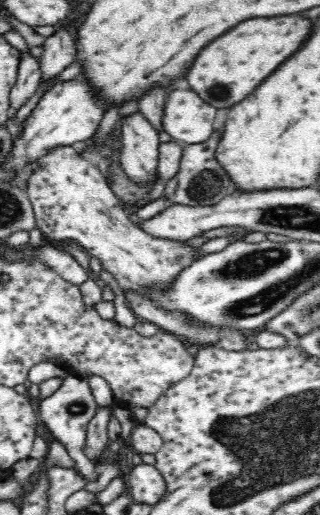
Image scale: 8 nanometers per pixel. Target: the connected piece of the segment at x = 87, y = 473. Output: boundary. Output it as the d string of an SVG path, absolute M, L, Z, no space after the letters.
M69 374L60 384L60 388L52 393L52 396L44 397L38 406L38 414L46 428L52 432L52 436L59 440L66 448L80 474L89 482L95 482L99 476L94 469L94 463L84 454L88 424L96 414L98 404L88 385L88 379L84 376Z

